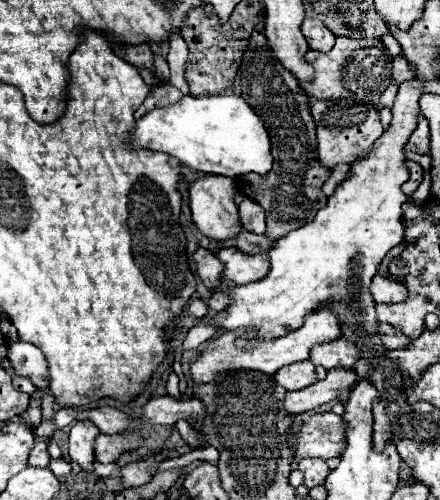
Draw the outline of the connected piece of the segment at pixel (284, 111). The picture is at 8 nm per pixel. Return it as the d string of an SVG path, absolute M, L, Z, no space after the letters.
M264 16L256 26L248 50L244 54L242 66L242 98L254 108L268 128L272 140L274 166L266 176L248 174L236 178L236 188L240 194L256 200L266 212L266 236L272 240L284 238L288 232L308 224L320 208L326 204L322 192L324 182L330 176L330 168L324 168L316 152L316 124L308 110L308 98L300 92L296 78L274 58L264 36Z

